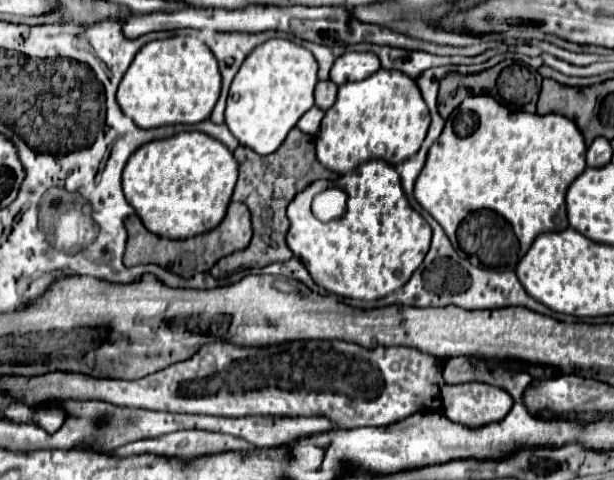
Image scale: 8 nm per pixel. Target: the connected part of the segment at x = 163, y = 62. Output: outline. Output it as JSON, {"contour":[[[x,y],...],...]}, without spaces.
{"contour":[[[174,37],[144,45],[120,81],[116,101],[140,129],[164,125],[196,125],[210,117],[220,97],[218,61],[198,37]]]}

